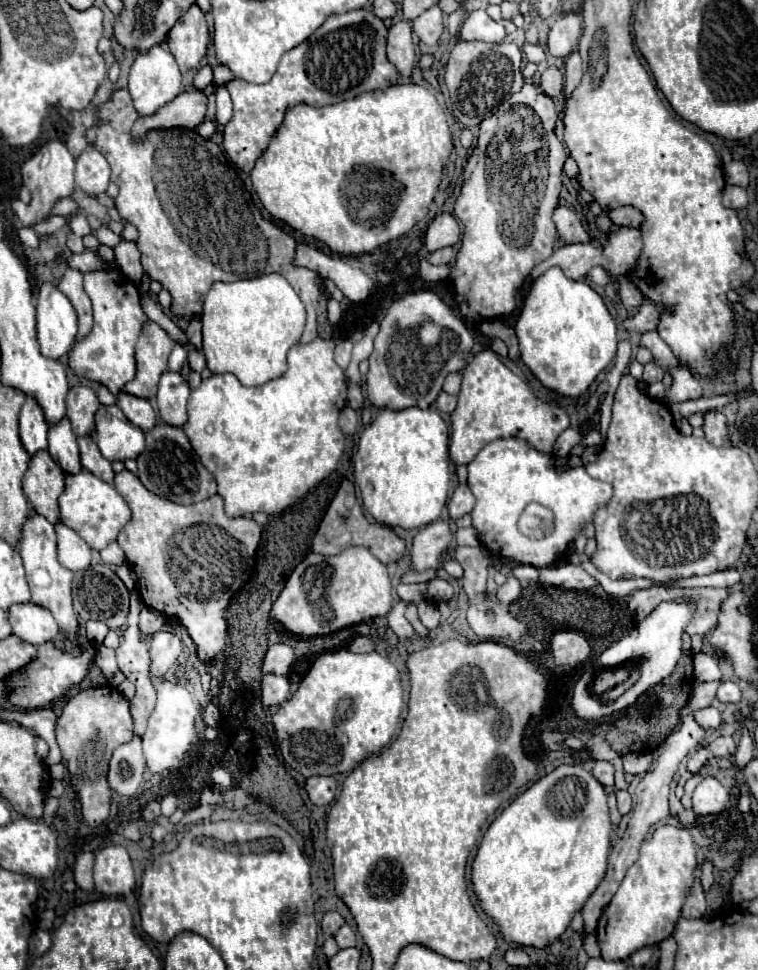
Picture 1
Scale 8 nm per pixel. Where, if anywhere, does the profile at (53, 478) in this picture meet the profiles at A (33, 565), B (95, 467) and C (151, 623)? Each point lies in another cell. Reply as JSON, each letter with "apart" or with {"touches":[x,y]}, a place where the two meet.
{"A":{"touches":[42,515]},"B":"apart","C":"apart"}

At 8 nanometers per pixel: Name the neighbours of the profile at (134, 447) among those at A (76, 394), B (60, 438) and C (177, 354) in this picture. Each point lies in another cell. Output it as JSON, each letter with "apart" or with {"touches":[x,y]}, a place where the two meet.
{"A":{"touches":[94,418]},"B":"apart","C":"apart"}

